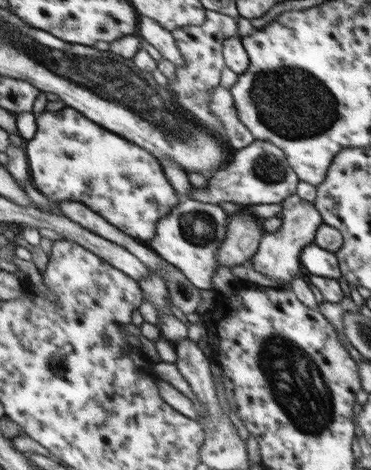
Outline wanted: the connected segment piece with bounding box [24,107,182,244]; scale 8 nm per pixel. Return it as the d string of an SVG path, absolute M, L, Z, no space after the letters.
M65 107L59 112L42 112L35 118L36 135L24 143L31 171L33 186L55 203L60 201L80 202L118 228L144 244L155 236L158 222L172 212L182 199L171 186L162 164L154 154L128 142L112 131L104 130L99 123L84 118L78 110Z

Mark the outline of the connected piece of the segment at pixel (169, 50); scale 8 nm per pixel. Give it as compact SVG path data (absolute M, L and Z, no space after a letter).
M139 16L137 33L159 50L166 60L173 62L174 66L186 66L171 31L160 26L153 18Z

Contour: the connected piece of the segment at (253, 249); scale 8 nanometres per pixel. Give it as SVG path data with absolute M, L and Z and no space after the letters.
M246 208L231 215L227 226L227 236L219 246L216 260L220 266L240 266L258 252L258 242L262 238L262 226L258 218Z

